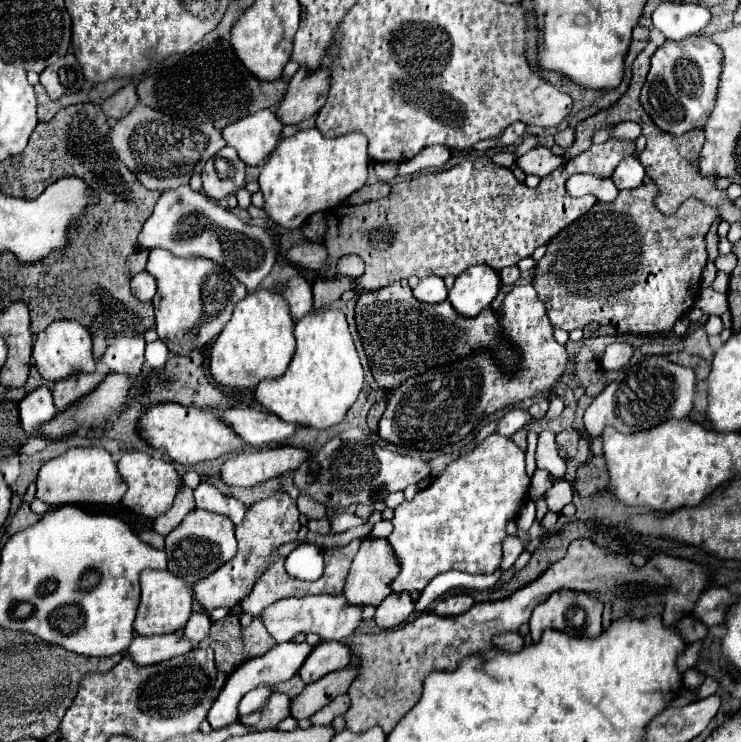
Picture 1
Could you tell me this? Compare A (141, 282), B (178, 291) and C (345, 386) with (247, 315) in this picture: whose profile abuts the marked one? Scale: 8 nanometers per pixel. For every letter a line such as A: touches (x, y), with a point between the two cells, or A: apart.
A: apart
B: touches (230, 317)
C: touches (289, 362)

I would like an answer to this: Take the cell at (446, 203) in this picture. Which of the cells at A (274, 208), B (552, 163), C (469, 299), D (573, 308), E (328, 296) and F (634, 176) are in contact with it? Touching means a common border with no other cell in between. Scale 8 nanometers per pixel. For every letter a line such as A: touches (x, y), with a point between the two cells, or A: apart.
A: touches (334, 207)
B: touches (553, 170)
C: touches (478, 264)
D: touches (574, 221)
E: touches (328, 277)
F: touches (619, 163)

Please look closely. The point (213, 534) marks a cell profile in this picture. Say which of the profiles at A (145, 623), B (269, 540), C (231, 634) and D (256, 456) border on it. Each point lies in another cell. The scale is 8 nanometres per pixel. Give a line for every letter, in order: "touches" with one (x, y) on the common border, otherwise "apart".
A: touches (179, 577)
B: touches (225, 562)
C: apart
D: apart

